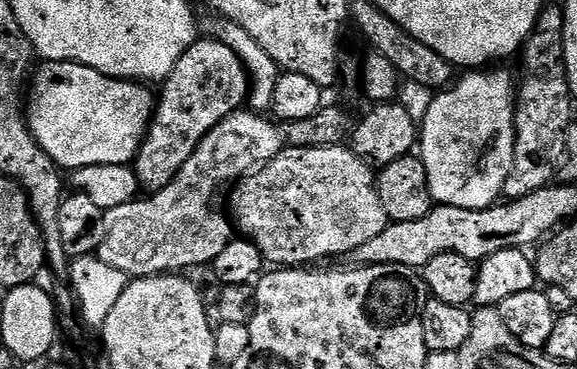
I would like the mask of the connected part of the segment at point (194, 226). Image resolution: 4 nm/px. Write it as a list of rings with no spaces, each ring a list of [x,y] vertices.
[[[242,109],[231,113],[231,117],[223,117],[203,141],[199,141],[199,149],[191,153],[187,165],[175,173],[175,181],[167,185],[167,189],[152,192],[148,197],[132,199],[127,205],[119,205],[105,212],[106,233],[103,243],[95,252],[111,269],[119,269],[124,275],[133,279],[142,279],[148,275],[167,275],[170,273],[185,273],[188,267],[211,265],[223,249],[227,249],[229,240],[234,238],[235,227],[223,206],[221,186],[236,184],[246,175],[257,170],[259,165],[270,163],[276,155],[286,150],[287,140],[282,128],[272,118],[264,119],[250,109]]]

